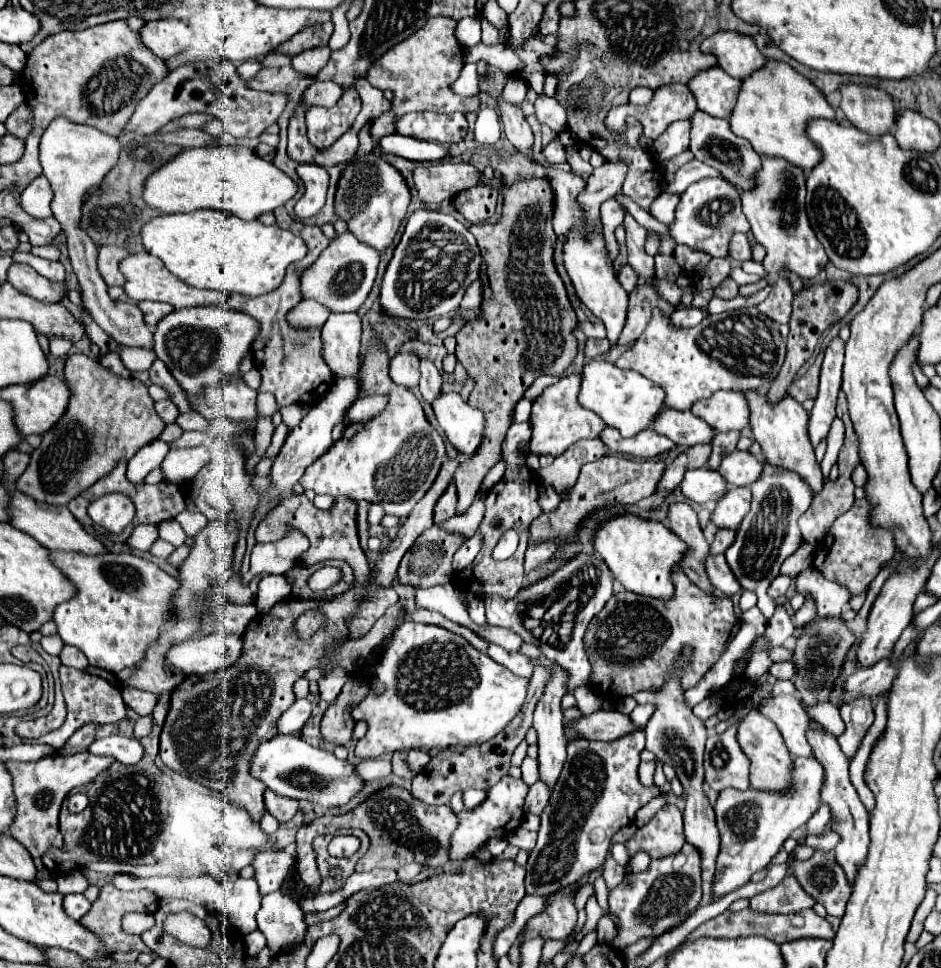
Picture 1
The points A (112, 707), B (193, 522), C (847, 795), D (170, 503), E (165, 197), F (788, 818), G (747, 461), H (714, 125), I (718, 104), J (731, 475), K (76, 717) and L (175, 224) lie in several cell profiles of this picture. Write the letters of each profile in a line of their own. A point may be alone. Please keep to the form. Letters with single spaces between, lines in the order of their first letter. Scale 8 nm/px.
A K
B
C
D
E
F
G J
H
I
L

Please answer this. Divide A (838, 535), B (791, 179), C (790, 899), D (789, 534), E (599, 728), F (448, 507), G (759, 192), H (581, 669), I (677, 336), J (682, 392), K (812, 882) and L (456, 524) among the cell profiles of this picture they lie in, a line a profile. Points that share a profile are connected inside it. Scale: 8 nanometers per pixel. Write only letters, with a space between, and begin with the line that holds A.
A
B G
C
D
E
F
H
I J
K
L

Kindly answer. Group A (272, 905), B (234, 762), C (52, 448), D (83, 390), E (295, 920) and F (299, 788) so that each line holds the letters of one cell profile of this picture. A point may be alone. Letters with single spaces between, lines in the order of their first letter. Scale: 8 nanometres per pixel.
A E
B
C D
F

